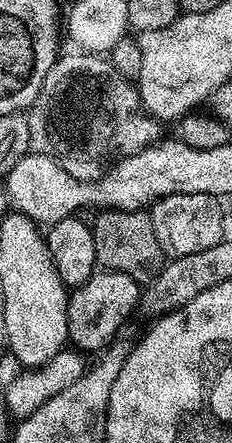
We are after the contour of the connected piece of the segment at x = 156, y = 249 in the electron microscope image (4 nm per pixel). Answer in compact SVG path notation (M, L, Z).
M108 208L98 213L91 233L97 246L95 262L100 269L129 274L140 282L150 282L159 275L165 257L157 242L157 234L153 234L150 211Z

